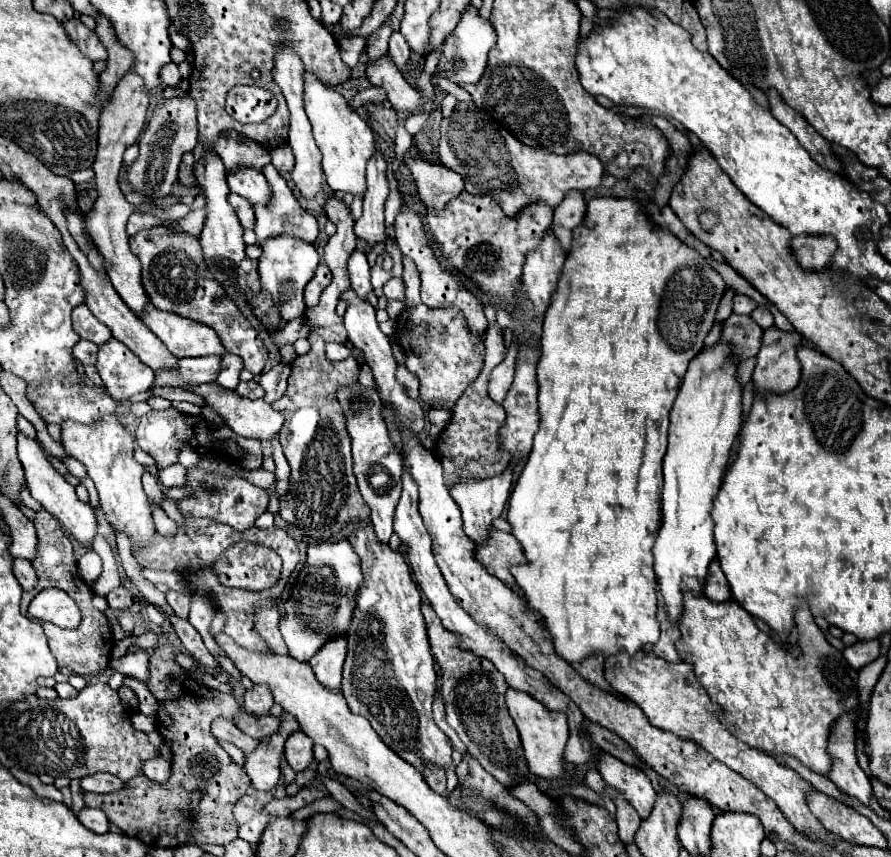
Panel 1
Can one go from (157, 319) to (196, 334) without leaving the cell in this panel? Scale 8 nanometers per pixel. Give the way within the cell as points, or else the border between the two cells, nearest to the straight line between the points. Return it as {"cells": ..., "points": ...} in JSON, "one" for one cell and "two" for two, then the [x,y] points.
{"cells":"one","points":[[170,341]]}

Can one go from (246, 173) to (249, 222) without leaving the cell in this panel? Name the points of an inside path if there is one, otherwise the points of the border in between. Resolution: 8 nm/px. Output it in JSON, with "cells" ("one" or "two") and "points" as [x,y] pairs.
{"cells":"two","points":[[230,193],[235,193],[238,194],[240,197],[246,198],[246,201],[248,201],[248,203],[251,203],[254,207]]}

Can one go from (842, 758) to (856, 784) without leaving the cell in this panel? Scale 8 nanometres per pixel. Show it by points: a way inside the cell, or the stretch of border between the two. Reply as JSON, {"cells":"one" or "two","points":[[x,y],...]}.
{"cells":"one","points":[[855,785]]}

